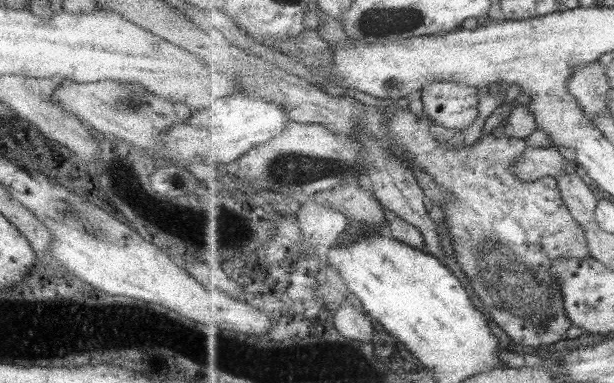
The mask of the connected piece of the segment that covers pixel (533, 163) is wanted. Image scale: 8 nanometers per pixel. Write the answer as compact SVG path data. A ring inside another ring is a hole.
M531 146L523 152L513 164L511 170L524 182L536 182L544 177L556 177L562 172L564 167L578 163L569 162L562 155L560 148Z

